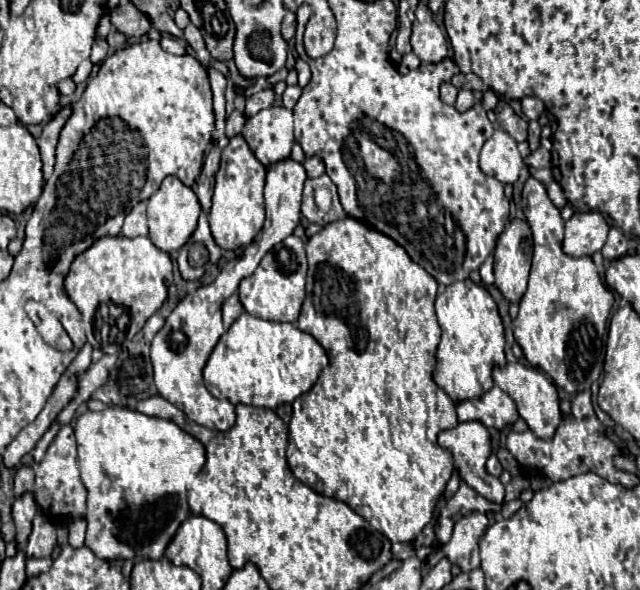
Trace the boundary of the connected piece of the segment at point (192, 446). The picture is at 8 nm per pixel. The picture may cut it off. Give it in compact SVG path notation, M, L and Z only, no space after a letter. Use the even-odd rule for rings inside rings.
M119 407L81 413L75 425L75 443L81 479L87 487L85 547L107 561L129 560L137 555L161 559L179 525L191 515L185 501L185 485L187 479L205 463L203 445L183 433L173 421ZM105 481L111 485L107 493L101 493L101 485Z

